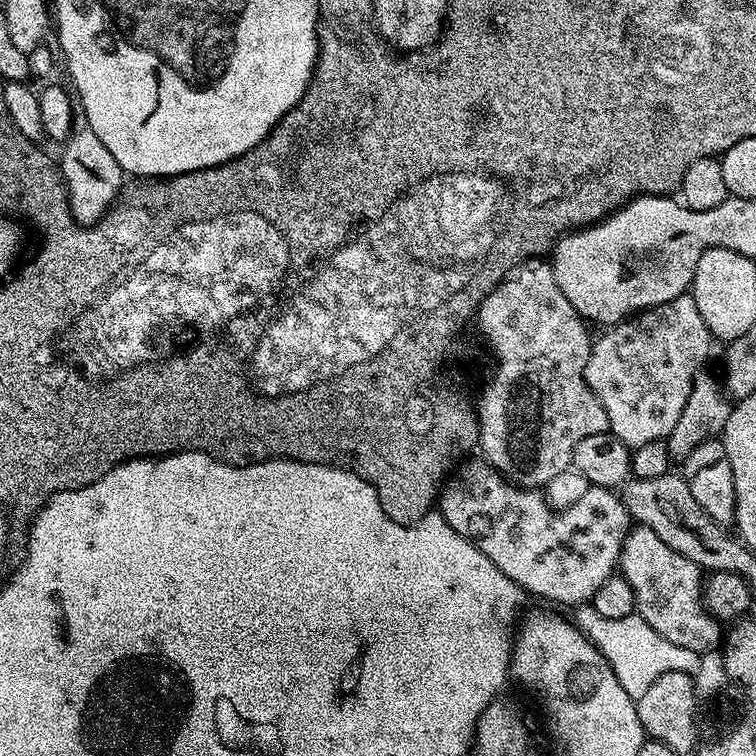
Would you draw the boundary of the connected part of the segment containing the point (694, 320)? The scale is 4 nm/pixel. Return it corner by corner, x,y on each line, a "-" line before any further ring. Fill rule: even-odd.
685,294
662,306
645,308
605,332
608,333
592,345
584,367
584,377
606,410
612,435
618,437
629,450
646,446
646,442
664,440
672,433
674,426
678,426
678,418
686,407
686,398
690,398
694,378
707,365
704,363
708,360
708,351
714,345
714,337
706,322
702,322
698,302
694,302
690,294

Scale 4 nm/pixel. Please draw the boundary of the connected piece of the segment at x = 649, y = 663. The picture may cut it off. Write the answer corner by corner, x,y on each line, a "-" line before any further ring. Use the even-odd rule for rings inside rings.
580,606
575,609
574,623
588,640
604,655
606,662
614,670
618,682
622,684
622,690
634,698
646,694
658,678
667,672
687,672
696,674
700,668
701,653
694,650
686,650
686,646
674,646
658,630
645,622
638,614
626,618
602,618
598,610
590,606

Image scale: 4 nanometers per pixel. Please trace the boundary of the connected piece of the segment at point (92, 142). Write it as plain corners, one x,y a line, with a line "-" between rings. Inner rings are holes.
83,114
73,119
72,135
63,141
62,148
64,153
58,156
58,163
68,191
68,209
78,224
97,224
108,215
109,208
115,204
120,189
126,183
124,168
118,166
114,154
102,146
102,138
98,138
98,134
94,134
94,130
88,127
88,119

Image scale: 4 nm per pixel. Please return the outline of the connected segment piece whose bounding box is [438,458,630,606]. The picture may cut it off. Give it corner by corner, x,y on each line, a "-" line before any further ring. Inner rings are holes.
468,458
447,477
438,497
438,512
458,534
462,534
525,593
553,600
556,604
580,606
617,571
624,537
630,531
630,517
623,499
615,491
590,486
586,494
569,508
554,510
545,493
521,488
501,476
487,460

